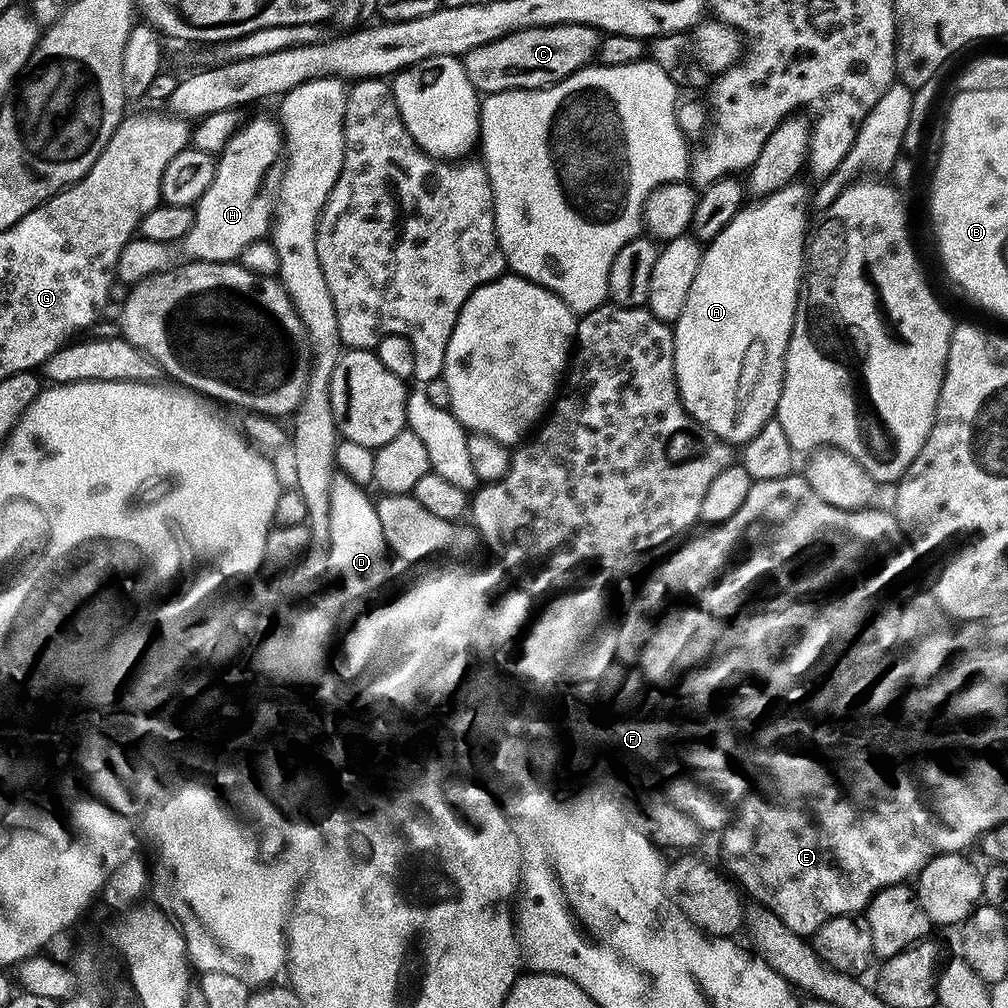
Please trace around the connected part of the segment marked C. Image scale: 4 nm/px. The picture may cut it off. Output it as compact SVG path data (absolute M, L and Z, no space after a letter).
M555 24L506 34L486 46L474 46L464 60L466 78L481 93L518 88L548 88L597 59L602 36L588 24Z

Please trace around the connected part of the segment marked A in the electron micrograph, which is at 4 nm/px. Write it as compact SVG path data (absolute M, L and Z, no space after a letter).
M793 182L782 186L774 194L759 197L755 202L752 202L752 205L749 203L747 206L741 207L734 219L703 249L698 274L694 274L694 282L690 282L690 294L686 294L686 306L682 306L682 314L674 321L672 341L674 342L676 385L680 391L680 400L684 403L684 409L712 435L732 446L743 446L750 438L754 438L754 434L758 434L758 430L762 430L765 422L773 419L776 414L776 407L784 385L786 350L794 326L794 314L796 313L796 303L800 297L800 285L806 259L806 237L810 232L810 220L808 224L809 200L809 189L804 189L800 182Z

